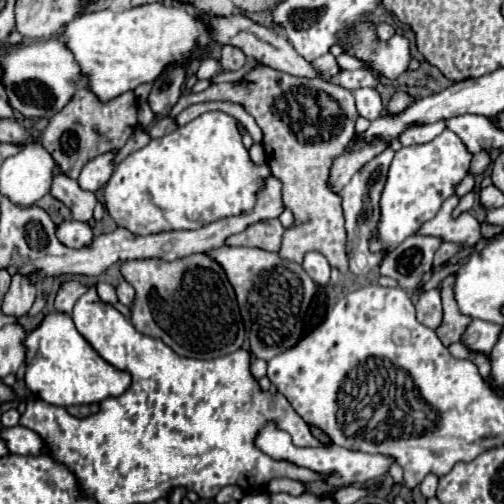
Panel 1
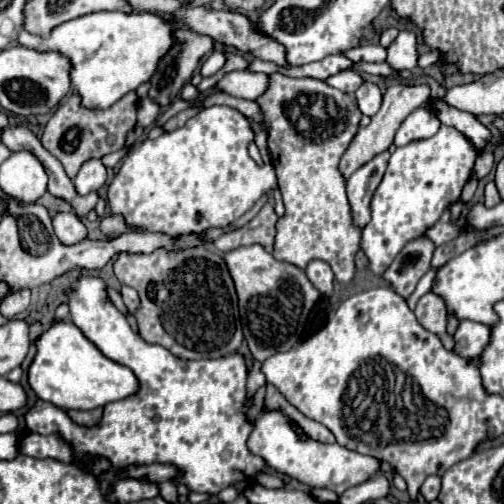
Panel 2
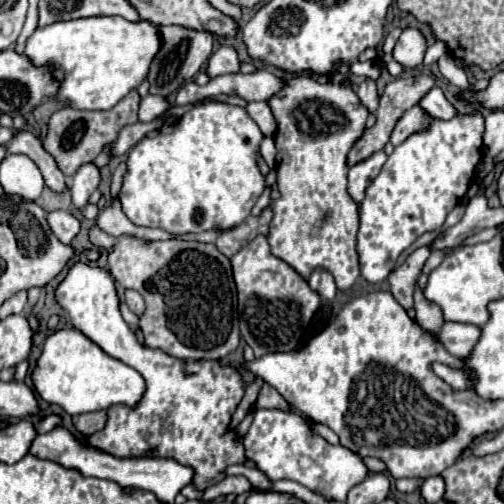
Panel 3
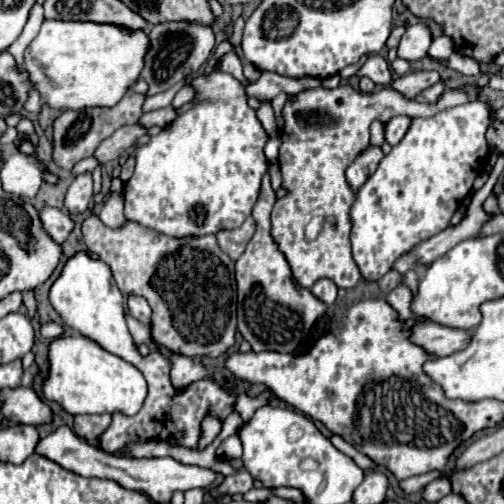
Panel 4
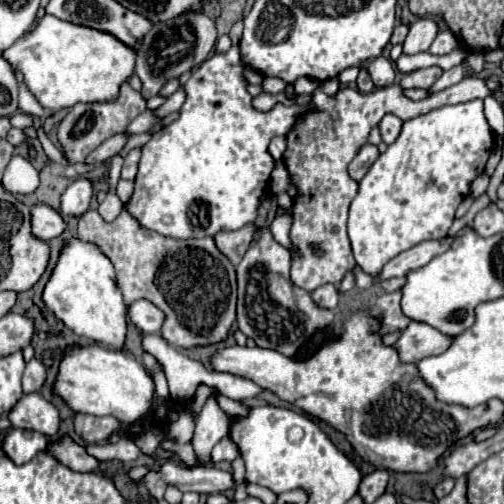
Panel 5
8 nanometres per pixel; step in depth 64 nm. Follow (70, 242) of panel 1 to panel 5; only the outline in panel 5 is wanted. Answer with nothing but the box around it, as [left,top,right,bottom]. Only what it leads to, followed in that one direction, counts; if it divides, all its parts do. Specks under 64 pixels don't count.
[32,204,66,240]

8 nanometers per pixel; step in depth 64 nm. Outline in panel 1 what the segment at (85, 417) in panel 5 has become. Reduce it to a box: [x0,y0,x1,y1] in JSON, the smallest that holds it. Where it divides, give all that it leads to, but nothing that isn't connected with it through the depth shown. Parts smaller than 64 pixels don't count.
[66,404,98,418]

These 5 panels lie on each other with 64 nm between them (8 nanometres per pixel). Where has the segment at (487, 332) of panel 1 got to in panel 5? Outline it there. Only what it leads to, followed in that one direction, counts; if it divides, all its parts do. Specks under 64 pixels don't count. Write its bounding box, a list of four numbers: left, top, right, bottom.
[396,322,452,362]

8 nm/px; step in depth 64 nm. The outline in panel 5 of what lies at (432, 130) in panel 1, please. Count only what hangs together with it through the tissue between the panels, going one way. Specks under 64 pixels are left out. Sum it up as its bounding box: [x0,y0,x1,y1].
[378,114,402,144]

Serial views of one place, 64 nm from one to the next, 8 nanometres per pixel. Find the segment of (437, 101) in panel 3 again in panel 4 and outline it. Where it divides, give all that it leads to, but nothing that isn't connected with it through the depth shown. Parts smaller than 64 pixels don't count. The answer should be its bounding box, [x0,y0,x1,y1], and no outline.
[416,82,444,104]

